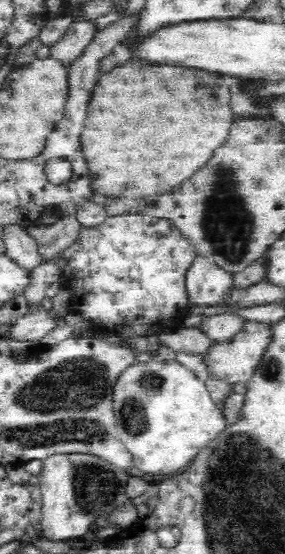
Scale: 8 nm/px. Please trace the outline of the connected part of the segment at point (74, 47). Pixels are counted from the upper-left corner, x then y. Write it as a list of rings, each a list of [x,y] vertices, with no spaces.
[[[94,20],[74,21],[65,32],[51,45],[50,55],[68,67],[75,57],[93,40],[96,33]]]

